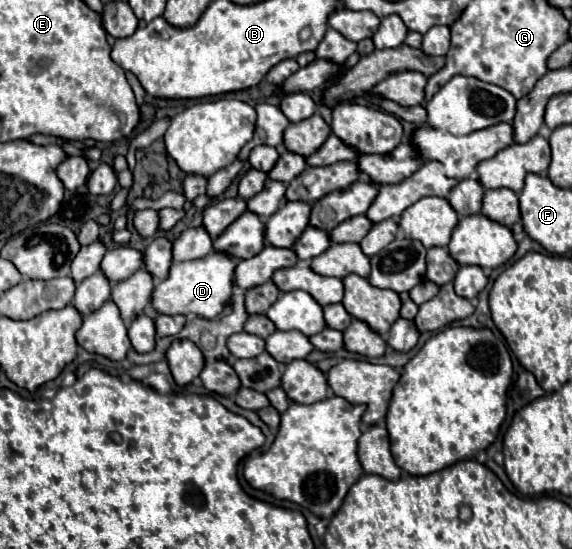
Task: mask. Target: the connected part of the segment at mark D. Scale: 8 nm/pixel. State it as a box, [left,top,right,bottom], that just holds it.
[152,252,236,318]

